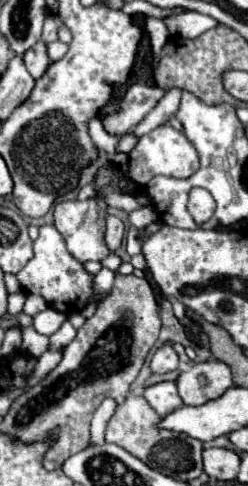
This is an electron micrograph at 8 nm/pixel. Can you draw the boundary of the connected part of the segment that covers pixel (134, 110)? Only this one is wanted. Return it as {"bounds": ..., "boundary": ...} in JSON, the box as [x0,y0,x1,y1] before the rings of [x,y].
{"bounds":[102,84,164,136],"boundary":[[[132,84],[122,96],[118,110],[102,118],[104,130],[114,136],[130,132],[130,128],[134,128],[160,102],[160,96],[164,96],[164,90],[158,86]]]}

